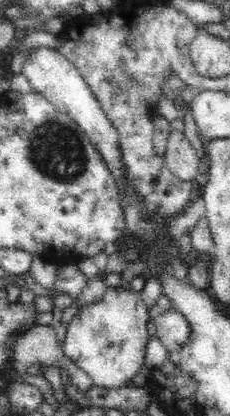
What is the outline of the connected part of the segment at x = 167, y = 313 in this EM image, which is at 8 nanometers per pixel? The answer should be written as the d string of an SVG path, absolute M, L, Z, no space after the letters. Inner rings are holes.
M175 309L165 310L151 319L157 328L156 337L168 356L179 353L191 341L191 323L187 317Z

